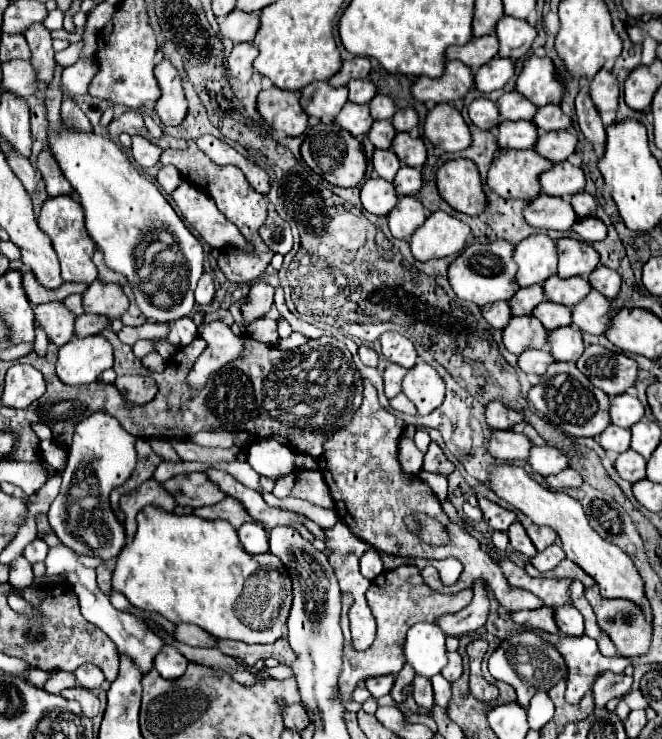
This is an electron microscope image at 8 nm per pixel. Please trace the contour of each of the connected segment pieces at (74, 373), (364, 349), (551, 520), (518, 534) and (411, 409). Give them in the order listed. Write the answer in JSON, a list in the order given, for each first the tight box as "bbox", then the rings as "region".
[{"bbox":[56,334,114,386],"region":[[[102,334],[74,338],[60,348],[56,374],[64,384],[80,386],[98,380],[98,376],[106,368],[112,368],[112,364],[114,350]]]},{"bbox":[358,346,378,368],"region":[[[360,346],[360,348],[358,348],[358,356],[360,356],[360,360],[362,360],[366,366],[372,366],[372,368],[378,366],[378,352],[376,352],[376,350],[372,350],[372,348],[368,348],[368,346]]]},{"bbox":[486,466,644,606],"region":[[[494,466],[490,472],[490,478],[486,482],[490,490],[494,490],[502,500],[516,506],[520,512],[524,512],[534,524],[538,526],[550,526],[562,540],[562,548],[566,550],[566,556],[576,562],[584,572],[588,572],[596,584],[600,586],[600,594],[604,598],[626,598],[634,600],[638,606],[644,606],[644,582],[634,568],[632,560],[614,544],[608,544],[604,538],[600,538],[588,524],[588,518],[572,496],[566,492],[550,492],[550,488],[538,484],[522,466]]]},{"bbox":[508,522,536,558],"region":[[[514,522],[508,528],[508,536],[510,536],[510,546],[514,550],[518,550],[518,552],[522,552],[522,554],[526,554],[530,558],[536,556],[536,548],[534,548],[532,540],[528,538],[528,534],[526,534],[526,530],[524,530],[524,526],[520,522]]]},{"bbox":[390,394,416,416],"region":[[[398,394],[398,396],[390,398],[390,406],[392,406],[394,410],[400,410],[400,412],[410,414],[410,416],[416,414],[416,406],[414,406],[414,404],[404,396],[404,394]]]}]

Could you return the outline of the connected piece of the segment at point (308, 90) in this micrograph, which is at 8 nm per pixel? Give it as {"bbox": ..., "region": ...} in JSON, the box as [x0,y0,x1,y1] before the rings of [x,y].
{"bbox":[302,82,348,124],"region":[[[314,82],[302,90],[302,108],[308,116],[320,118],[324,124],[334,122],[348,100],[348,88],[332,88],[328,82]]]}

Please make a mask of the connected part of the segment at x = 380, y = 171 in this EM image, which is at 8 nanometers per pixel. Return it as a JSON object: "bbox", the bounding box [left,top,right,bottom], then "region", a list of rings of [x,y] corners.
{"bbox":[372,150,400,182],"region":[[[376,150],[372,164],[374,164],[376,174],[388,182],[392,182],[396,172],[400,170],[400,160],[392,150]]]}

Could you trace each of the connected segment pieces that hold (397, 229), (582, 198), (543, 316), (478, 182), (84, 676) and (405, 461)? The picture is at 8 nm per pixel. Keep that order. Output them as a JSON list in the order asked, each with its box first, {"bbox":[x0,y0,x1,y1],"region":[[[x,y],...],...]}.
[{"bbox":[388,196,426,240],"region":[[[400,196],[400,202],[388,214],[388,226],[392,236],[402,240],[408,240],[424,220],[426,220],[426,210],[422,202],[414,196]]]},{"bbox":[570,192,596,218],"region":[[[578,192],[570,198],[570,204],[574,208],[574,212],[580,216],[580,218],[586,218],[586,216],[596,216],[596,198],[590,196],[588,192]]]},{"bbox":[532,302,572,330],"region":[[[542,302],[540,306],[534,308],[532,312],[548,330],[556,330],[560,326],[570,326],[572,324],[572,308],[560,306],[554,302]]]},{"bbox":[438,158,486,216],"region":[[[458,158],[446,162],[438,170],[438,192],[458,212],[480,216],[486,210],[486,194],[482,178],[472,160]]]},{"bbox":[76,664,104,690],"region":[[[82,664],[76,670],[76,678],[78,678],[78,684],[88,690],[96,690],[96,686],[104,682],[104,674],[96,664]]]},{"bbox":[400,438,424,474],"region":[[[408,438],[400,440],[400,464],[402,470],[408,474],[418,474],[422,468],[422,458],[424,454],[416,448],[416,444]]]}]

